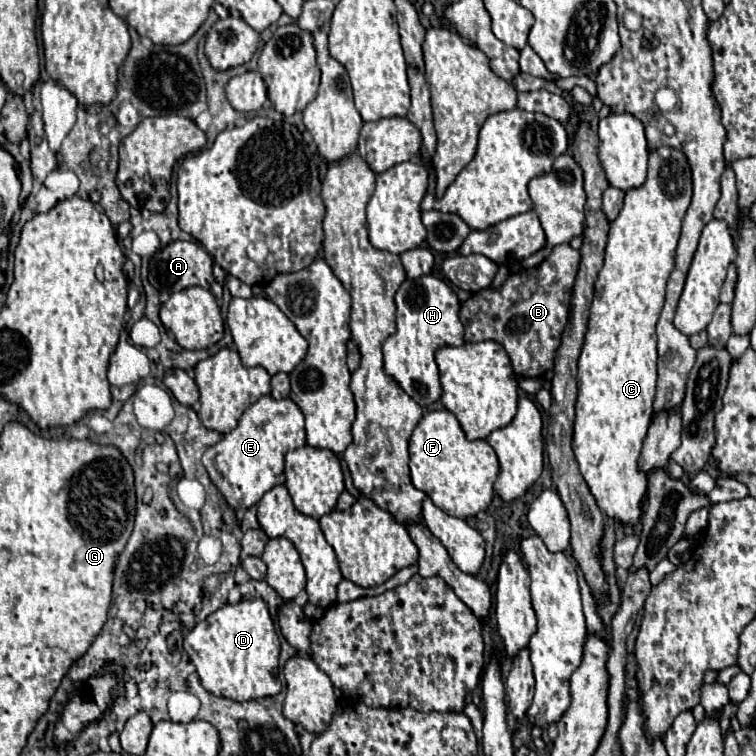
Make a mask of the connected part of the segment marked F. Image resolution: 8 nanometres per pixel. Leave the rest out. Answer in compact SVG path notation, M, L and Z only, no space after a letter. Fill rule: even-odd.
M429 411L419 421L409 439L409 455L413 485L447 515L467 519L489 507L493 499L493 483L499 477L497 455L487 441L469 441L451 411Z

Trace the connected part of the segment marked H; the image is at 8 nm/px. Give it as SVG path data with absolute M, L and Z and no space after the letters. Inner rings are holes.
M425 275L417 281L407 279L397 295L397 333L383 343L385 373L399 383L399 387L423 409L441 399L439 371L435 363L435 351L453 345L463 345L463 325L459 321L459 299L451 287L439 277Z

